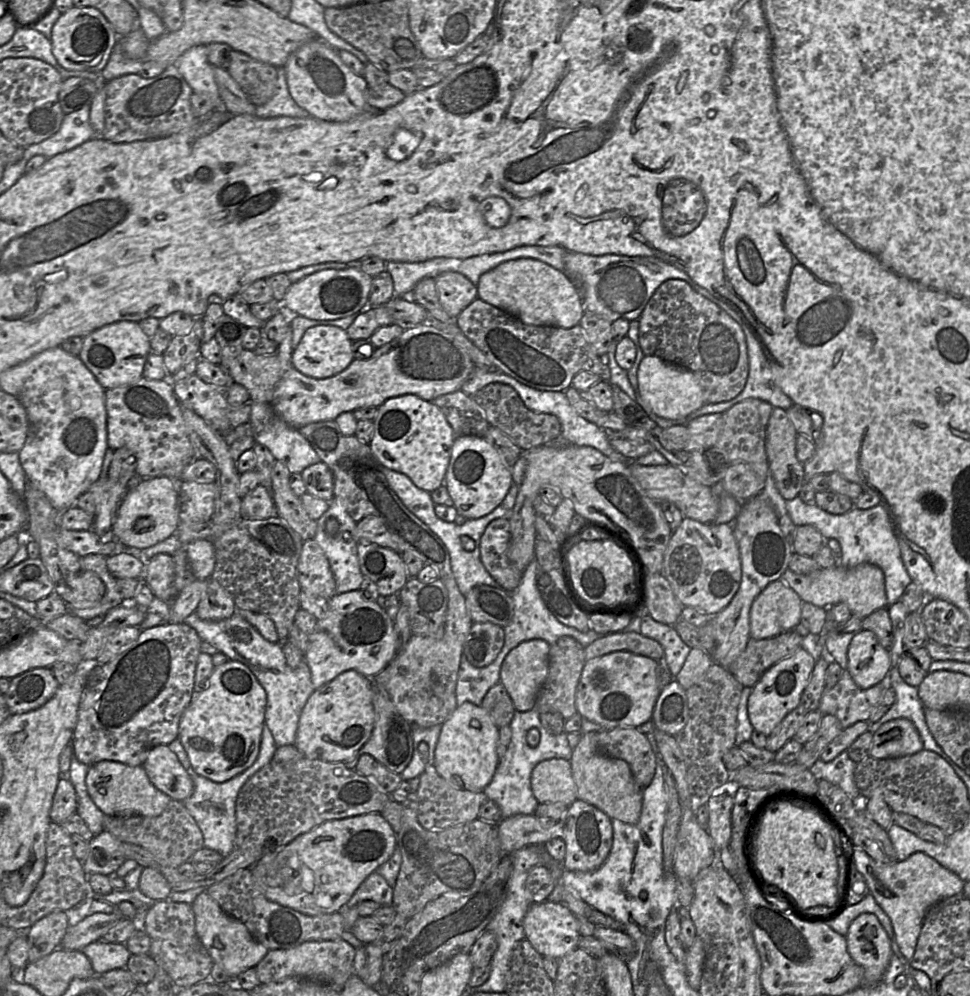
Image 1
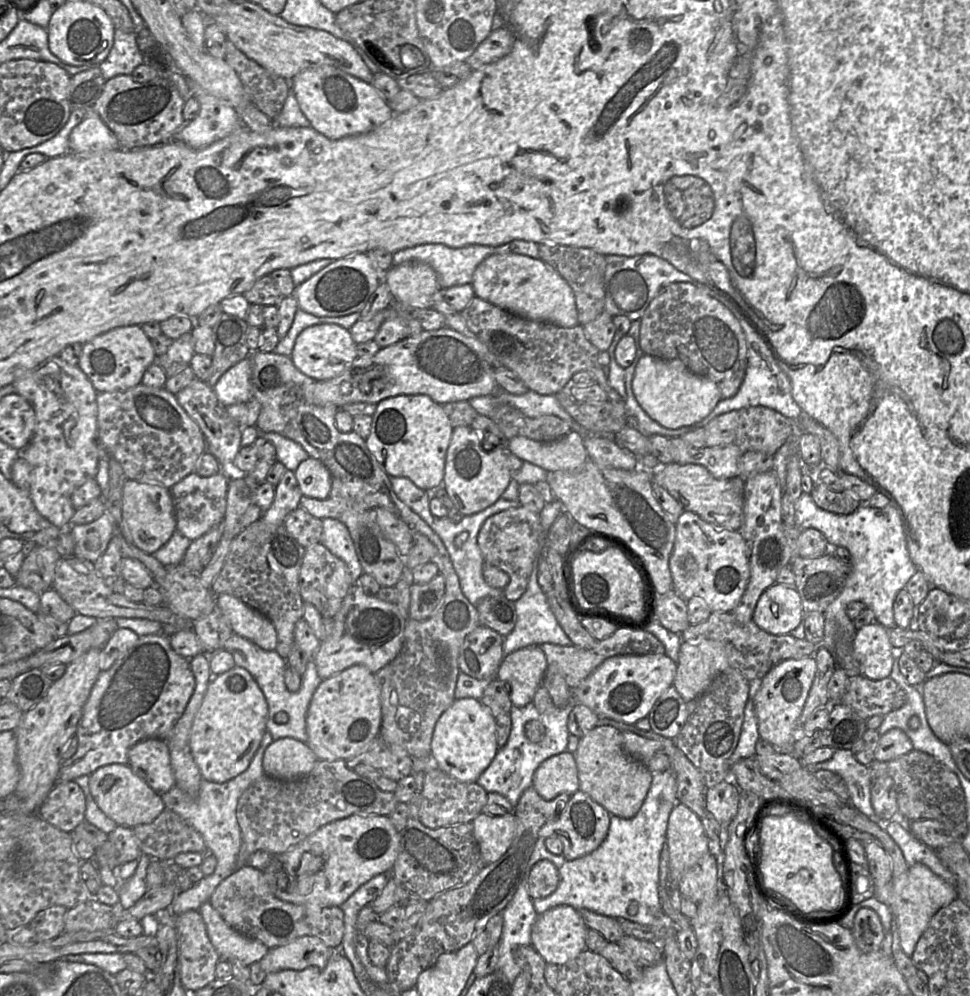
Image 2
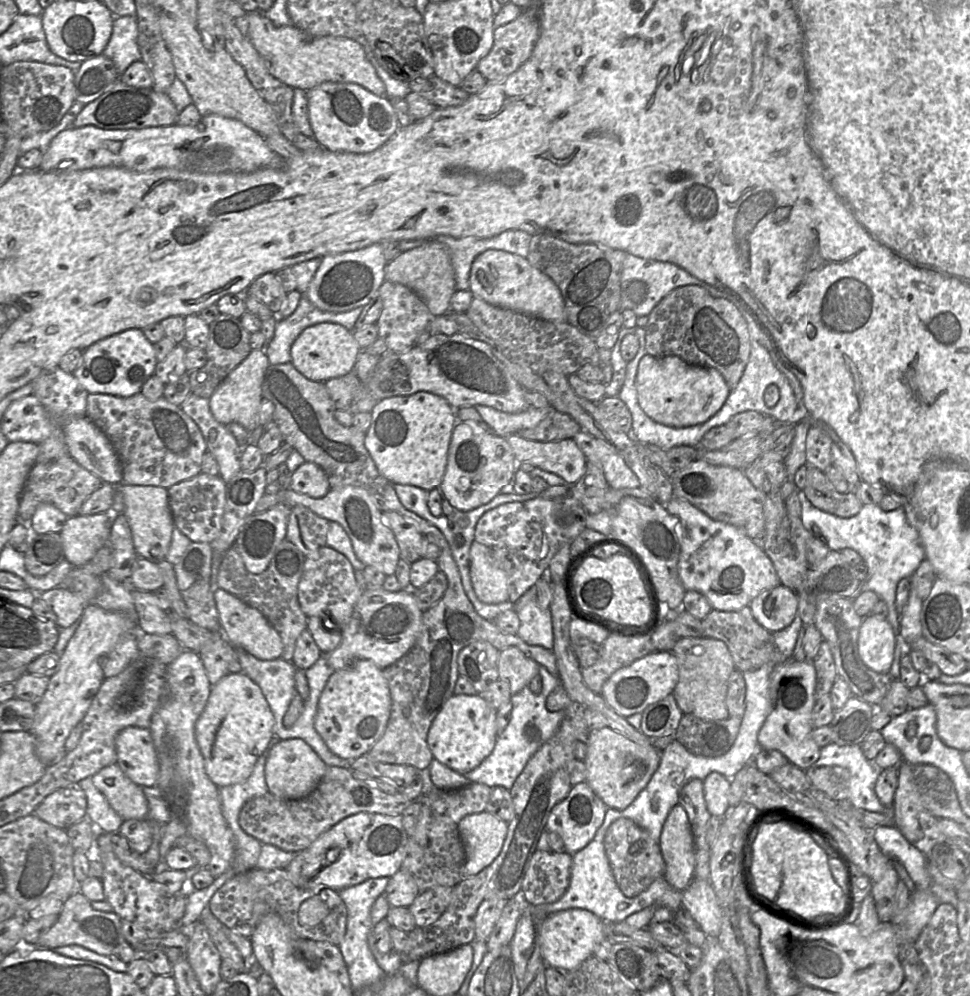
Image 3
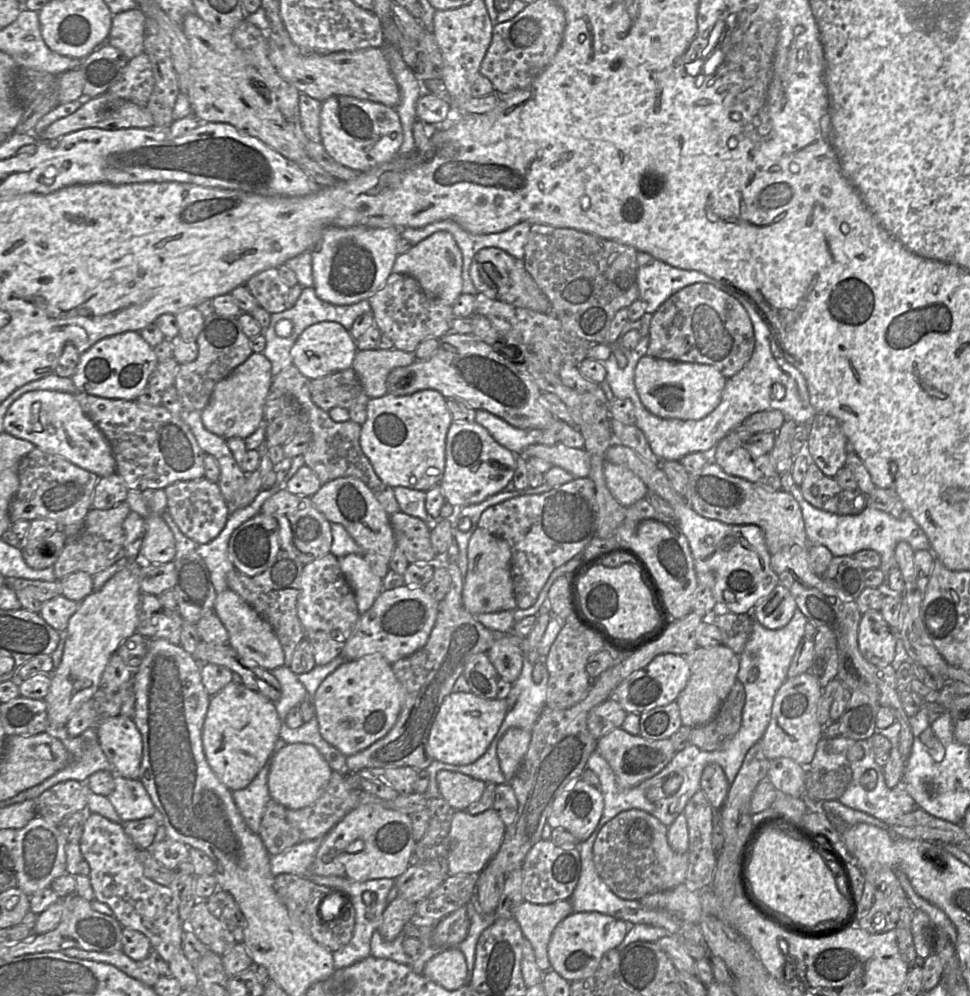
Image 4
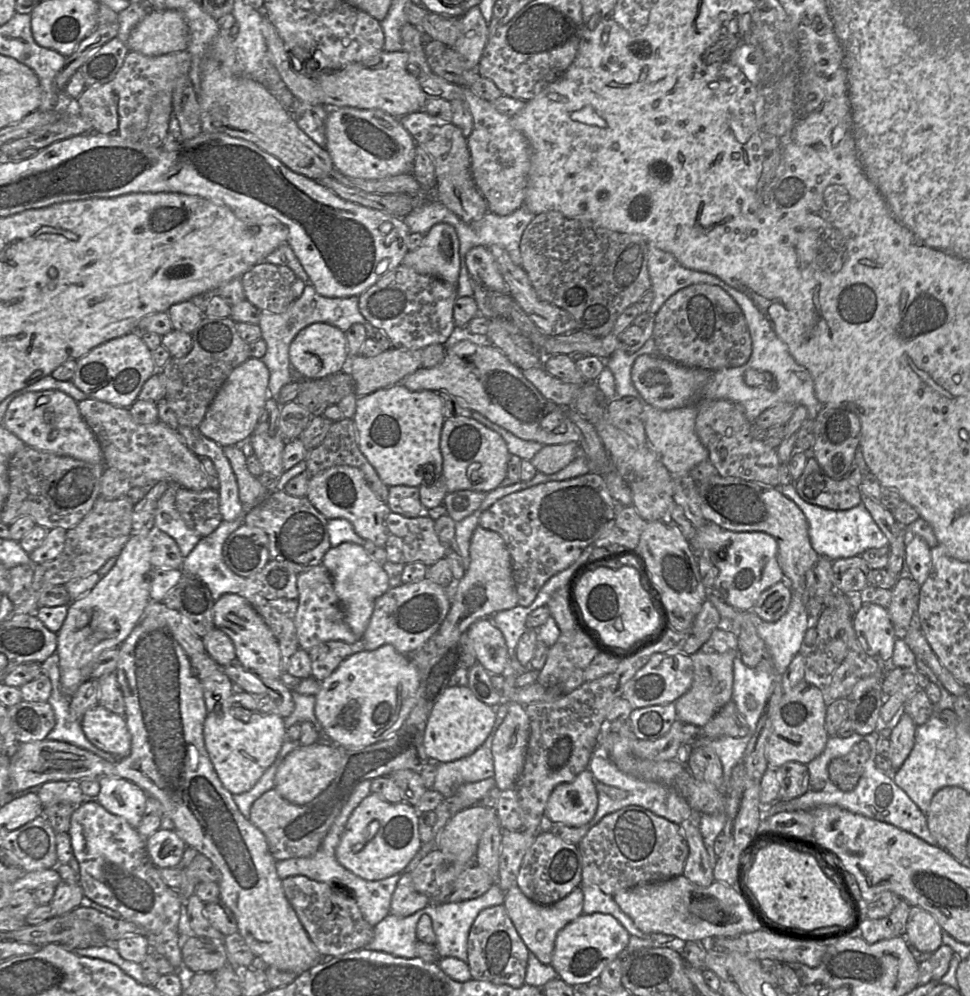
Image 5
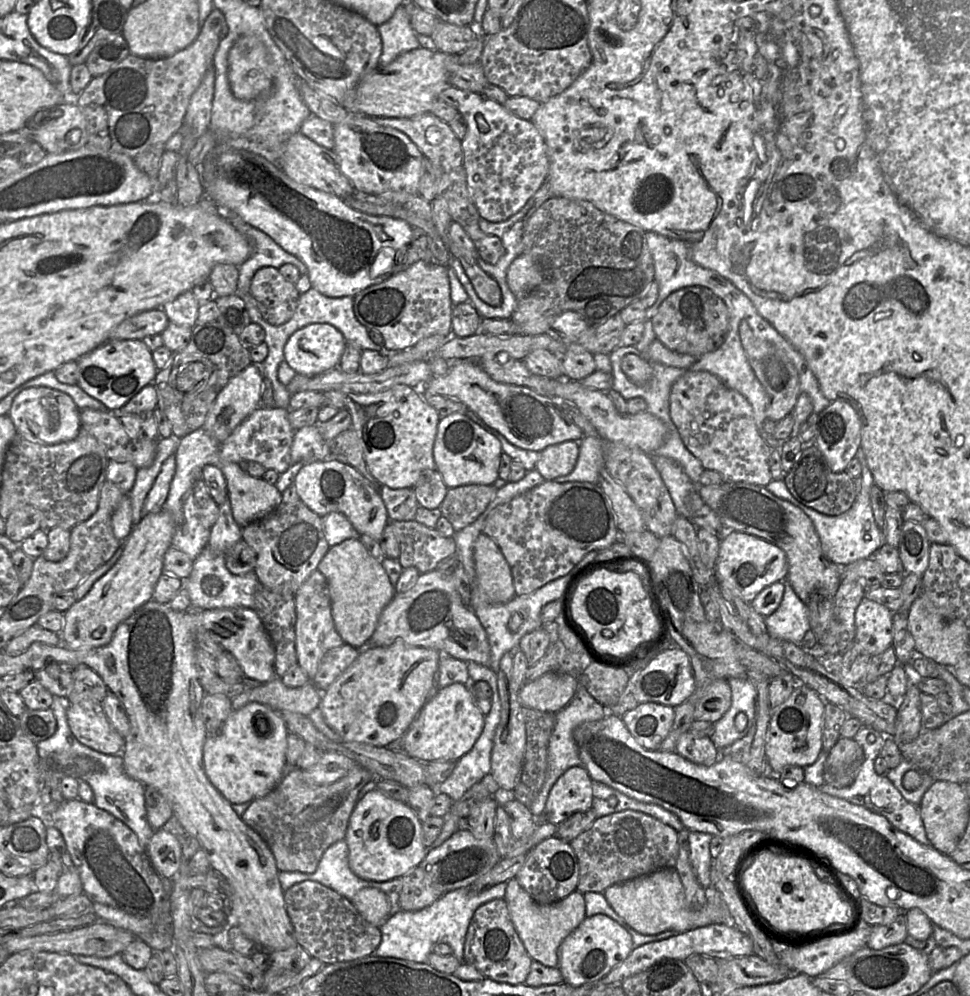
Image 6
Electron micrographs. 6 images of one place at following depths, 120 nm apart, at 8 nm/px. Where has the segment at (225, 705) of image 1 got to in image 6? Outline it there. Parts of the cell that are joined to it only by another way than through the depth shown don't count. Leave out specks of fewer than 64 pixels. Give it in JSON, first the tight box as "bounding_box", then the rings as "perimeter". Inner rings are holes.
{"bounding_box":[203,702,289,803],"perimeter":[[[250,702],[229,715],[223,731],[218,736],[207,736],[203,746],[203,765],[205,773],[213,786],[231,803],[252,802],[270,793],[283,778],[286,764],[287,735],[289,731],[278,712],[271,707]],[[256,718],[266,719],[269,732],[260,735],[254,725]]]}

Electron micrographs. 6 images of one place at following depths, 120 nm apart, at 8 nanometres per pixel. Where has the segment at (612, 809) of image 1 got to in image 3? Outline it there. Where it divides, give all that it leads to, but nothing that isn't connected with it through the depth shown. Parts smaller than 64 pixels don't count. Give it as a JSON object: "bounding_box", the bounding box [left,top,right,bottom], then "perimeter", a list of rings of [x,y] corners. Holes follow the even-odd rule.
{"bounding_box":[586,727,661,809],"perimeter":[[[610,727],[593,732],[587,743],[586,782],[608,808],[626,809],[647,786],[658,769],[661,752],[651,745],[640,745]]]}

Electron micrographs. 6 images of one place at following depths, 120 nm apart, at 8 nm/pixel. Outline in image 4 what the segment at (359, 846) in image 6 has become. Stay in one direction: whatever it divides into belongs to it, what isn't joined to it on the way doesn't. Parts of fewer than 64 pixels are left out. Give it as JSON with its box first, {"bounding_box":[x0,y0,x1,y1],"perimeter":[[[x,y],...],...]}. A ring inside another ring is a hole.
{"bounding_box":[312,804,415,882],"perimeter":[[[365,804],[352,810],[324,836],[312,865],[312,873],[338,876],[358,882],[381,878],[396,879],[411,864],[415,844],[409,815],[384,808],[379,804]],[[357,839],[364,842],[363,850],[348,853],[347,847]],[[332,850],[336,851],[336,855],[324,863],[323,856]]]}

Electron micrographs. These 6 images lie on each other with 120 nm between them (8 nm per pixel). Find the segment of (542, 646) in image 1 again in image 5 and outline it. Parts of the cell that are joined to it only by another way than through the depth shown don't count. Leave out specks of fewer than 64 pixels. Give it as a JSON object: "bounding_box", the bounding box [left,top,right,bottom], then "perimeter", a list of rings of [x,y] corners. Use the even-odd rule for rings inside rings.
{"bounding_box":[466,619,509,674],"perimeter":[[[479,619],[466,631],[475,651],[477,662],[491,674],[508,671],[509,651],[501,631],[490,619]]]}

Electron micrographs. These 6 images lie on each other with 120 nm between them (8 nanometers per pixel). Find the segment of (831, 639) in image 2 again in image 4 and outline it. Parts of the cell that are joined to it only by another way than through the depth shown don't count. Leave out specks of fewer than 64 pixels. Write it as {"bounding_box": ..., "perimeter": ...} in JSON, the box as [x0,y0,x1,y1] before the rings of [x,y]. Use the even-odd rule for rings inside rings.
{"bounding_box":[789,484,931,584],"perimeter":[[[796,484],[789,493],[800,506],[809,545],[823,545],[829,549],[834,557],[852,556],[865,549],[875,550],[881,557],[879,569],[885,574],[885,584],[890,569],[897,565],[895,549],[899,542],[907,542],[914,551],[931,549],[929,538],[912,516],[905,519],[896,519],[890,513],[870,506],[856,515],[838,515],[812,506],[804,499],[800,486]]]}

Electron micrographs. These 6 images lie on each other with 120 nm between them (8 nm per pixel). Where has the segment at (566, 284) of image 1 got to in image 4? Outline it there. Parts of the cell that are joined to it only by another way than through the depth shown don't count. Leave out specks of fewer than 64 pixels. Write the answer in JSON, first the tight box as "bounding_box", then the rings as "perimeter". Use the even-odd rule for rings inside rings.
{"bounding_box":[469,247,551,313],"perimeter":[[[488,247],[479,250],[473,257],[469,274],[477,292],[485,294],[490,299],[538,313],[551,311],[548,298],[525,269],[523,260],[512,257],[500,248]]]}

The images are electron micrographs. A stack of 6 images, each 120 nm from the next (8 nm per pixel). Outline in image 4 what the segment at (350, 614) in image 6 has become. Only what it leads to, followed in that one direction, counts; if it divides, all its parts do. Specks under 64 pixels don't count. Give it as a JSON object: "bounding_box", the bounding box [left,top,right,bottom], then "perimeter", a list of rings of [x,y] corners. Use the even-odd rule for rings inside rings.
{"bounding_box":[337,554,383,615],"perimeter":[[[348,554],[337,558],[340,569],[355,594],[358,611],[362,615],[372,607],[383,590],[383,579],[371,571],[361,555]]]}

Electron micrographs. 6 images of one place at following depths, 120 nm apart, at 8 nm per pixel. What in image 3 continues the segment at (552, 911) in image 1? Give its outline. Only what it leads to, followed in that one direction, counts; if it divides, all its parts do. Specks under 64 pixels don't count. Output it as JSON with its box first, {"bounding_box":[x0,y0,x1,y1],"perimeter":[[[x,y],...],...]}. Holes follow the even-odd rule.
{"bounding_box":[536,908,605,972],"perimeter":[[[581,908],[557,911],[537,924],[536,944],[545,964],[561,972],[577,968],[587,958],[594,955],[596,946],[605,939],[604,921],[592,912]]]}

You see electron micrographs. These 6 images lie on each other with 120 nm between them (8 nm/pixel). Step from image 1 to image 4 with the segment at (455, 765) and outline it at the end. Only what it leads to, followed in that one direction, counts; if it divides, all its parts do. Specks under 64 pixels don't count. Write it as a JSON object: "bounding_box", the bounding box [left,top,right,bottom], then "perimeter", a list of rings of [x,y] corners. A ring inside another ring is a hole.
{"bounding_box":[428,692,507,765],"perimeter":[[[472,692],[447,695],[431,727],[428,745],[434,760],[451,765],[467,765],[489,748],[507,713],[506,699],[484,699]]]}

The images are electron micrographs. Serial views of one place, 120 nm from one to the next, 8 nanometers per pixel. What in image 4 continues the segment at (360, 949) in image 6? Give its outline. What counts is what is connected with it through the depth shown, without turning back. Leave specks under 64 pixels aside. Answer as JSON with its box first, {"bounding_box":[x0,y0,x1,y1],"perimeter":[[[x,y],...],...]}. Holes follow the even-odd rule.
{"bounding_box":[274,874,355,952],"perimeter":[[[294,874],[275,876],[274,887],[292,920],[299,923],[318,944],[330,952],[335,952],[349,943],[355,927],[355,909],[350,901],[344,902],[342,913],[335,920],[324,921],[320,916],[320,900],[337,891]]]}

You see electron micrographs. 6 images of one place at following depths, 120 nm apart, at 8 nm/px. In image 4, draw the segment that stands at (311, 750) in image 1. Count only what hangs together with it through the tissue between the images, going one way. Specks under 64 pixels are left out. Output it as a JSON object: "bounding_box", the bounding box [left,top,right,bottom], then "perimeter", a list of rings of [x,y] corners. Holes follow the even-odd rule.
{"bounding_box":[312,654,402,757],"perimeter":[[[370,654],[346,661],[328,675],[318,687],[312,705],[323,739],[348,757],[392,729],[402,708],[402,688],[392,665],[381,654]]]}

